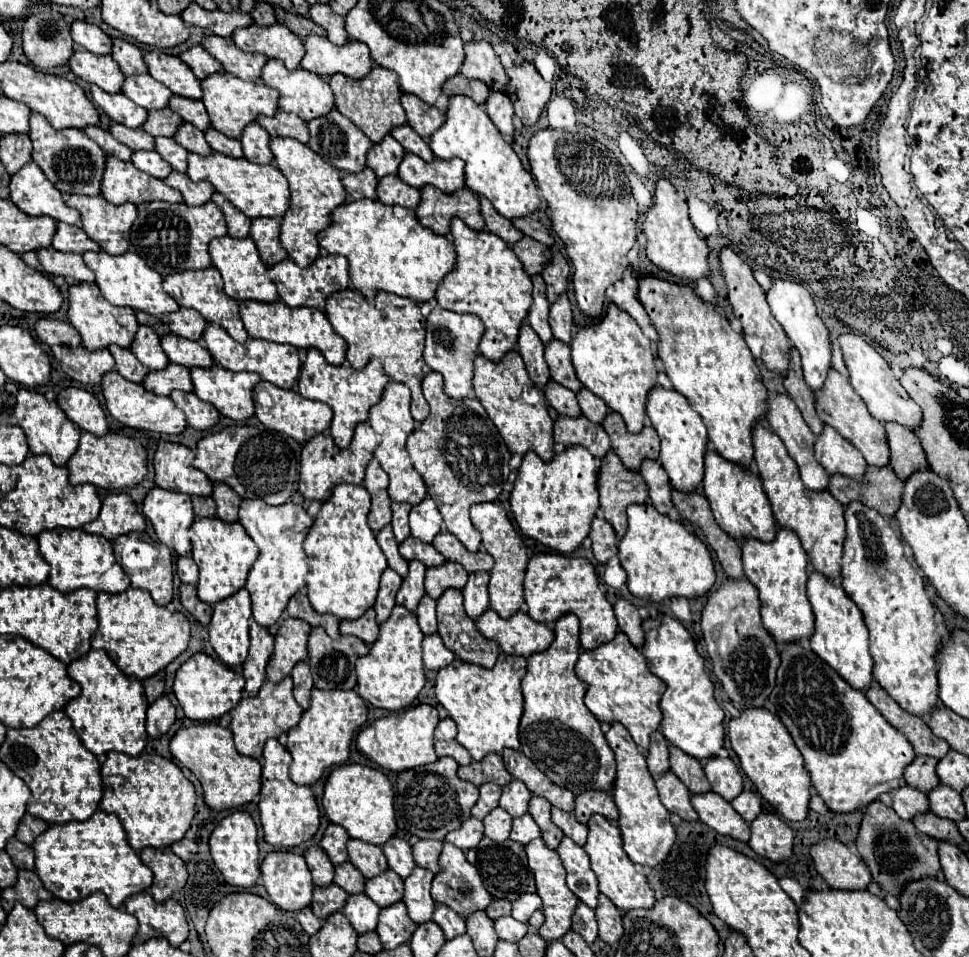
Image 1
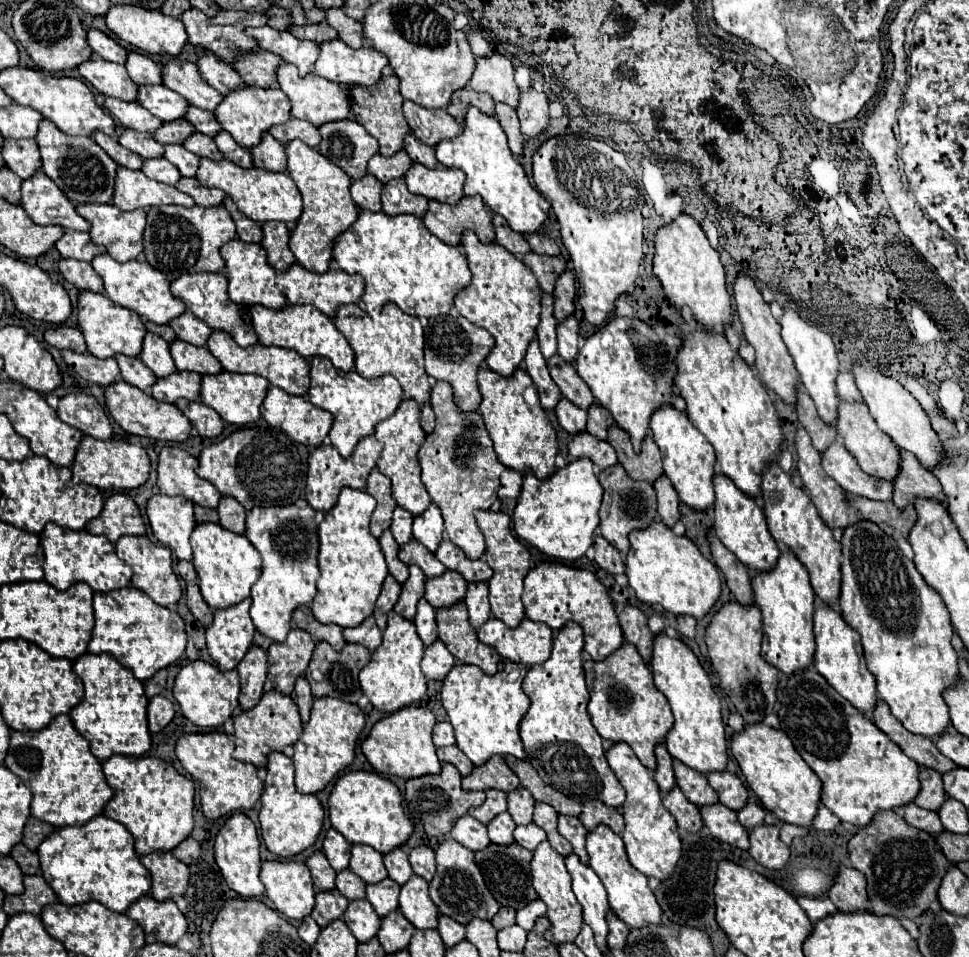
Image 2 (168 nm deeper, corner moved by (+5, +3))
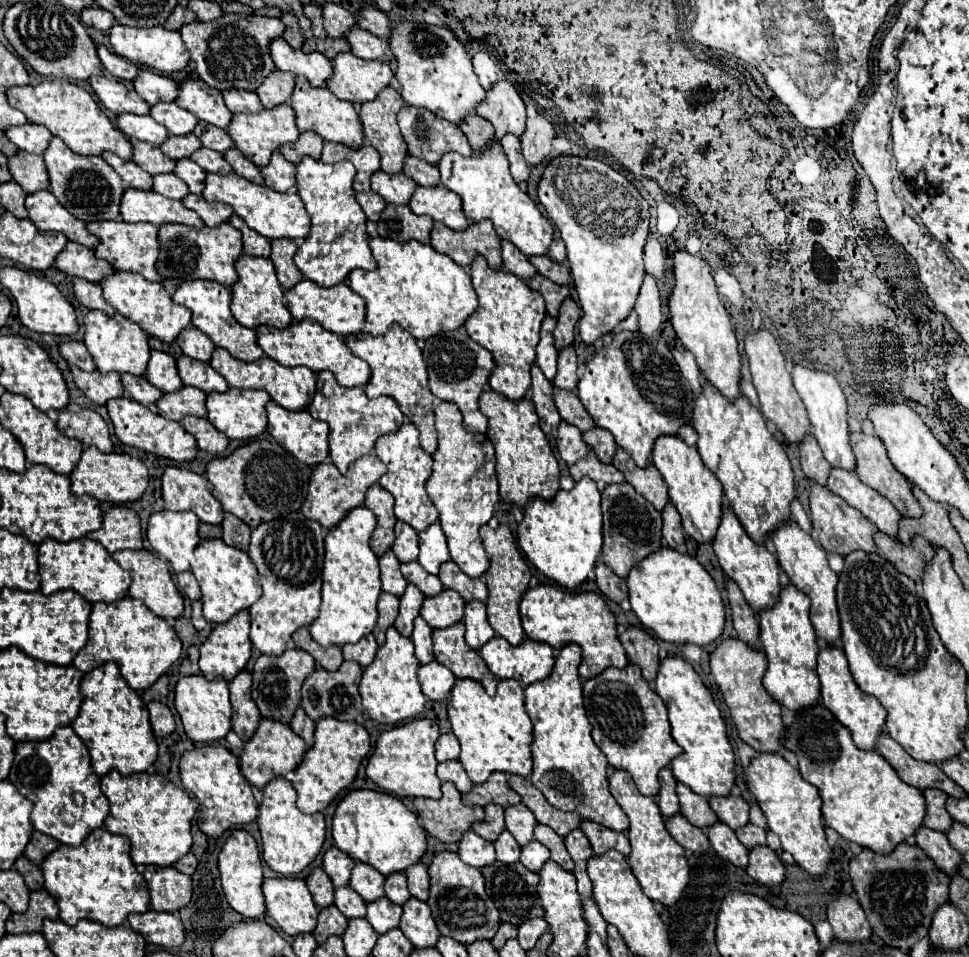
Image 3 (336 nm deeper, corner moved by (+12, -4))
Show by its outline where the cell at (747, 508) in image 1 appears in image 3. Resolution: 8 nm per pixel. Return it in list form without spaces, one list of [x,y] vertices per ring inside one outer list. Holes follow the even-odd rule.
[[[729,507],[723,509],[721,523],[719,523],[719,529],[717,529],[715,539],[713,539],[713,551],[715,551],[717,559],[719,559],[721,569],[727,573],[727,577],[731,577],[739,585],[739,589],[743,591],[747,603],[757,613],[763,611],[763,609],[767,609],[767,607],[773,607],[775,605],[775,601],[779,597],[779,589],[781,589],[777,557],[773,553],[769,553],[765,545],[755,543],[747,535],[747,531],[739,523],[737,515]]]

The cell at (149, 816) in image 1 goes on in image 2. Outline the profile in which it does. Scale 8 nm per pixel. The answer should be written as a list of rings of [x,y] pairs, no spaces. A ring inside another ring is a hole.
[[[112,756],[102,762],[102,770],[108,784],[116,790],[112,800],[106,804],[104,814],[124,824],[132,832],[136,840],[136,852],[140,856],[150,852],[170,852],[190,836],[194,828],[192,812],[196,790],[194,782],[186,776],[180,776],[172,764],[150,756]]]

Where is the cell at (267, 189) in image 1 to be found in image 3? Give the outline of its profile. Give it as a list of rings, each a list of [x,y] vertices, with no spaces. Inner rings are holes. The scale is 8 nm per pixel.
[[[207,173],[205,177],[205,189],[203,189],[203,197],[213,203],[213,201],[223,201],[227,205],[233,207],[233,211],[251,227],[255,229],[259,235],[267,237],[267,239],[305,239],[309,233],[309,215],[303,207],[303,201],[299,199],[299,195],[295,191],[287,191],[287,193],[277,193],[265,185],[255,185],[235,173],[229,175],[215,175],[215,173]]]

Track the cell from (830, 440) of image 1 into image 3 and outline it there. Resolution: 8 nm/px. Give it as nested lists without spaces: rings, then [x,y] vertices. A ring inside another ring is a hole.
[[[833,467],[827,479],[827,487],[835,495],[843,497],[849,505],[859,509],[863,517],[867,517],[875,527],[879,527],[879,531],[891,537],[897,535],[897,521],[901,519],[901,513],[875,489],[863,485],[855,473]]]

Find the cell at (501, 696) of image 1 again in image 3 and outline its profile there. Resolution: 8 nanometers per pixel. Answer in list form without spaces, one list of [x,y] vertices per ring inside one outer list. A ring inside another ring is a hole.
[[[457,679],[451,689],[447,705],[451,731],[459,739],[461,755],[459,761],[465,767],[473,783],[483,783],[493,771],[515,773],[527,777],[533,767],[531,759],[531,731],[533,723],[523,705],[523,687],[519,681],[501,679],[497,695],[489,697],[483,685],[473,679]]]

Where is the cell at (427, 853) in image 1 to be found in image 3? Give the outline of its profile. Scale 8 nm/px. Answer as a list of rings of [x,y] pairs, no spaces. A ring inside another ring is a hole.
[[[415,863],[415,867],[409,867],[405,871],[409,879],[409,893],[421,901],[427,901],[429,897],[429,873],[425,863]]]

